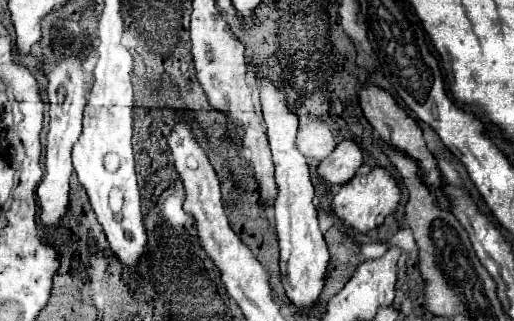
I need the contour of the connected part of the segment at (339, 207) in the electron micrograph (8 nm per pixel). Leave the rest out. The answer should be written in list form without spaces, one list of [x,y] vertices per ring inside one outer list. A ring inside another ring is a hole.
[[[374,167],[366,175],[356,175],[350,183],[346,183],[340,189],[340,193],[336,193],[332,211],[338,215],[340,221],[354,227],[358,233],[368,233],[370,229],[382,225],[388,215],[396,213],[400,199],[402,199],[402,193],[400,193],[400,187],[398,187],[396,179],[392,177],[392,173],[388,169]]]

